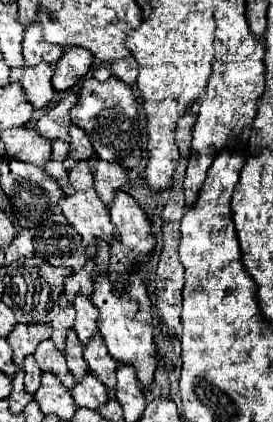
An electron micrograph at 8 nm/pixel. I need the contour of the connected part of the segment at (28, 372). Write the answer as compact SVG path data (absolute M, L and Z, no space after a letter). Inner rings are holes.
M33 356L25 358L23 372L25 372L25 390L35 394L35 390L41 386L41 370L39 370L39 366L37 366Z

